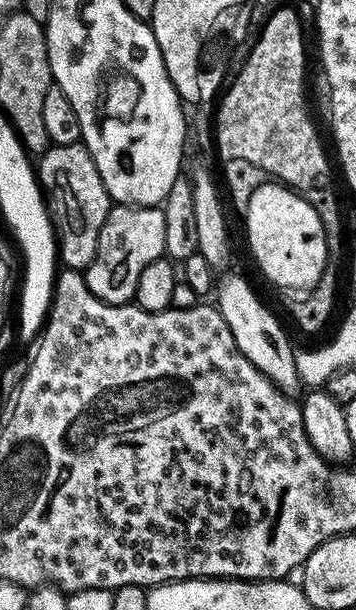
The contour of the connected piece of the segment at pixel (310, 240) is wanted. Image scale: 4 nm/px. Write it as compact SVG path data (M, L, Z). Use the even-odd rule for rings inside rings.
M264 183L251 190L251 198L245 210L247 217L247 241L259 269L275 285L283 289L310 291L319 284L327 262L327 240L321 227L321 219L313 207L309 207L306 196L282 183Z

